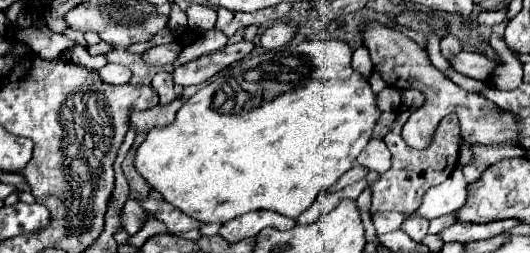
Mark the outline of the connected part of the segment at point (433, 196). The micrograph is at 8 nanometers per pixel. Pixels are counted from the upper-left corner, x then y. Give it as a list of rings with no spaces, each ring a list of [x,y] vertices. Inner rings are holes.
[[[461,170],[453,172],[453,178],[449,182],[443,182],[441,186],[433,186],[433,190],[427,190],[421,210],[417,210],[419,216],[433,220],[443,214],[457,212],[467,200],[467,180]]]

